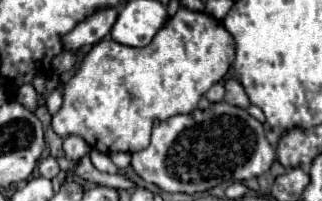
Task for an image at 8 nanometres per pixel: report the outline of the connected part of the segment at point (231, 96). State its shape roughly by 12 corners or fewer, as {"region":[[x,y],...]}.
{"region":[[239,80],[225,82],[225,102],[249,108],[251,102]]}

